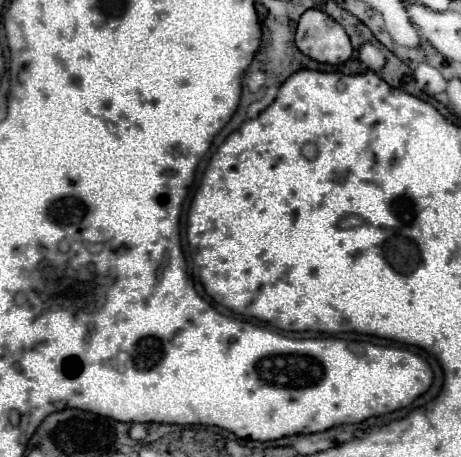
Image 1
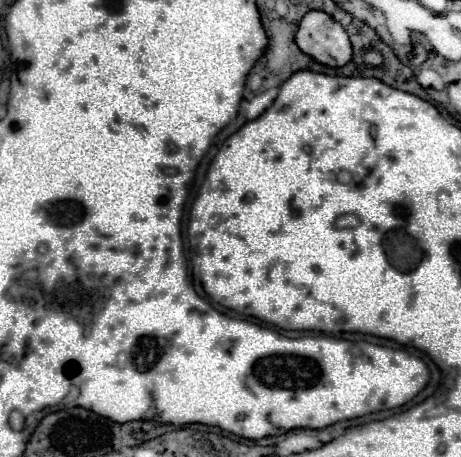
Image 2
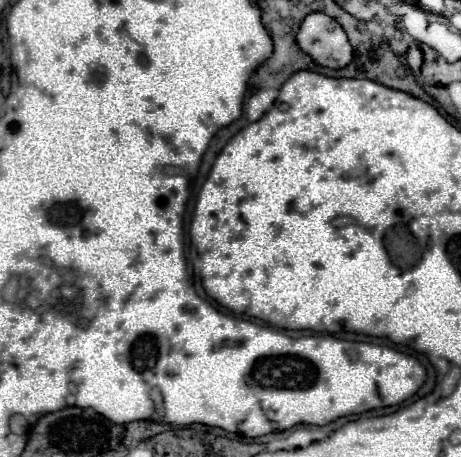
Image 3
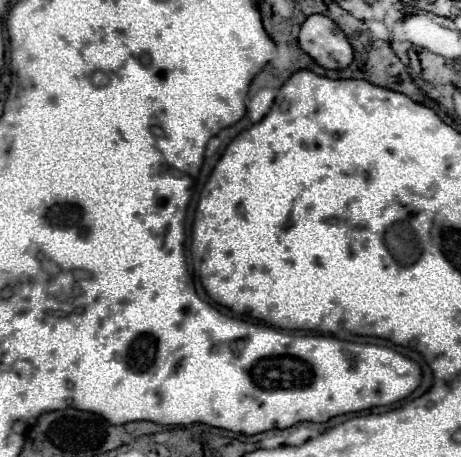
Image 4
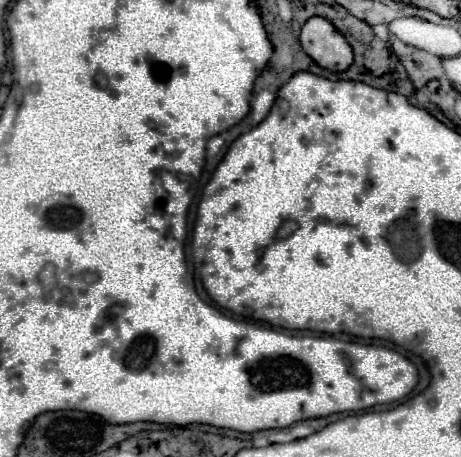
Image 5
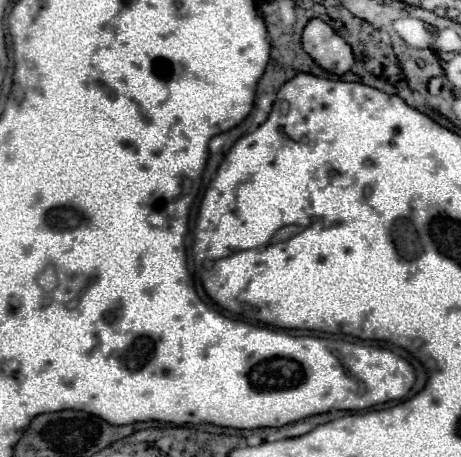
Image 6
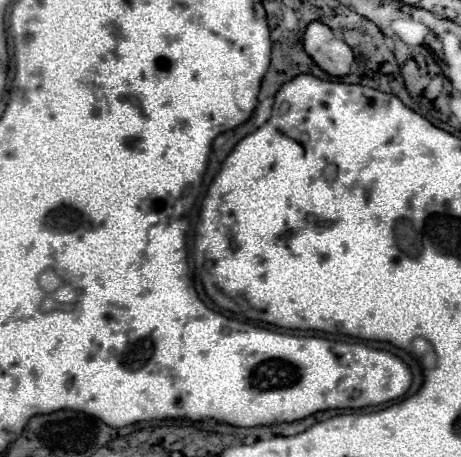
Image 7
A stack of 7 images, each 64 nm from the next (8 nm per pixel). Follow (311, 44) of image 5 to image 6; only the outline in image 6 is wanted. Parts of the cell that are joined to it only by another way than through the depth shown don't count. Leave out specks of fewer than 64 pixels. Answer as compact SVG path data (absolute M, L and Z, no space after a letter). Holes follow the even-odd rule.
M312 18L302 32L302 46L312 60L328 72L346 74L354 64L352 48L326 22Z

